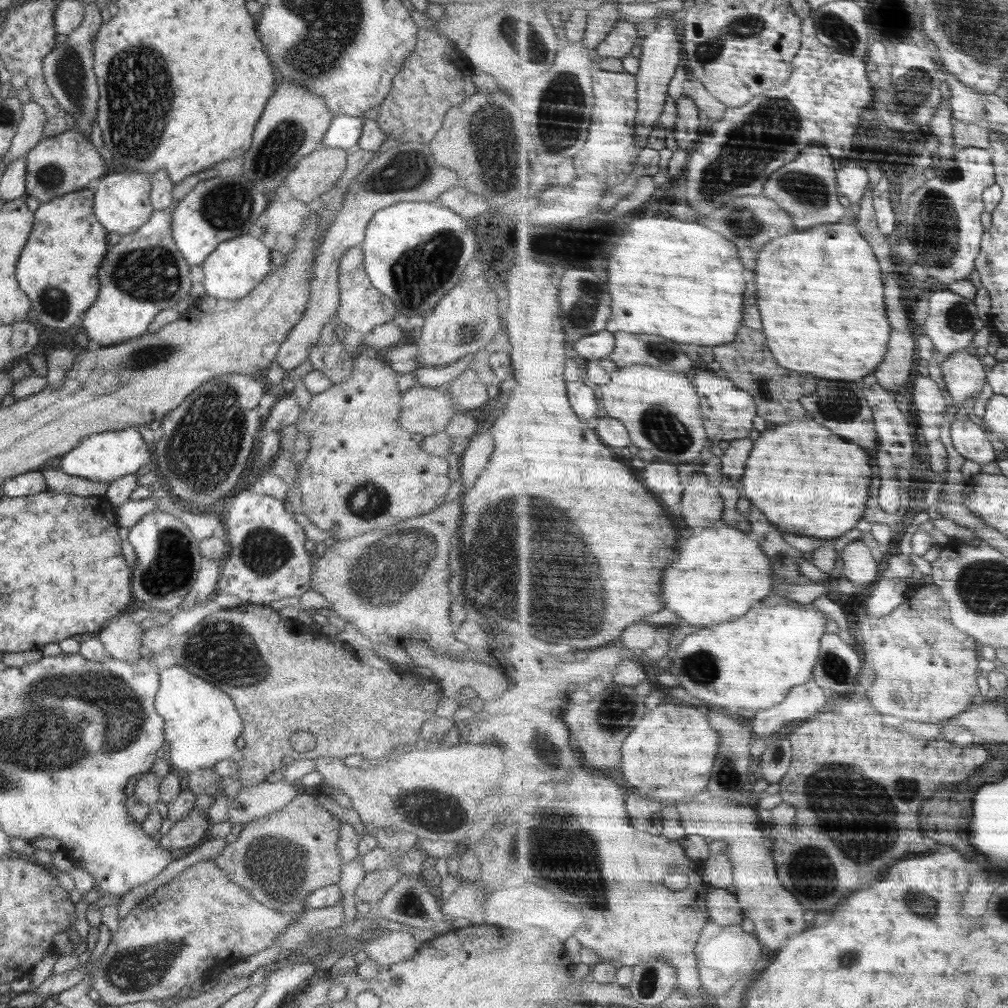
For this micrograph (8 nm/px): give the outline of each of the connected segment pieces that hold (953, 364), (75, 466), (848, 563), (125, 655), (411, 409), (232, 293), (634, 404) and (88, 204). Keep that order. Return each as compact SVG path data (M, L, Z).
M966 349L946 358L942 370L947 389L959 407L968 398L975 400L989 382L989 368Z
M126 428L114 432L100 432L84 437L76 448L68 451L68 456L62 458L58 469L69 476L81 477L94 482L110 484L114 480L135 474L144 464L150 464L152 458L152 447L140 435L138 428Z
M858 538L841 552L843 575L856 586L868 586L882 578L880 562L872 556L872 548Z
M122 612L112 618L95 636L111 654L111 658L124 660L128 664L136 664L136 660L140 660L144 630L140 623L133 621L131 614Z
M415 384L402 392L398 422L408 434L425 437L446 430L456 411L446 391Z
M262 234L236 236L222 241L201 265L204 270L203 285L206 295L226 300L243 299L264 276L273 272L271 249L262 241Z
M634 365L619 368L612 373L612 380L605 385L599 386L602 393L603 406L608 414L622 420L632 434L632 440L636 446L644 450L654 452L658 458L672 462L672 464L696 463L702 450L708 444L708 434L704 426L702 397L698 388L692 384L692 380L686 374L680 372L666 372L662 368L650 365Z
M92 184L87 189L40 203L34 212L34 228L16 264L20 290L28 295L40 323L50 328L66 330L81 323L80 314L98 296L98 268L108 252L108 232L93 214L94 193Z

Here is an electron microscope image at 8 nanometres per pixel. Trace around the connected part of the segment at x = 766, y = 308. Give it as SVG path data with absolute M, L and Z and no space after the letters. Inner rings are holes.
M845 220L780 236L760 252L756 272L758 306L766 322L764 333L776 360L784 367L812 374L816 379L862 382L886 362L892 326L886 310L882 270L874 247L856 224Z

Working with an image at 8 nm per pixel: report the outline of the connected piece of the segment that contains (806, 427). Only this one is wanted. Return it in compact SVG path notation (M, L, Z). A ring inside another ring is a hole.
M816 420L782 424L776 430L768 430L756 442L750 456L748 470L744 474L744 490L756 508L760 508L780 530L794 534L808 534L821 539L837 539L858 526L868 509L868 496L872 496L872 466L874 462L864 452L864 446L836 436L832 430Z

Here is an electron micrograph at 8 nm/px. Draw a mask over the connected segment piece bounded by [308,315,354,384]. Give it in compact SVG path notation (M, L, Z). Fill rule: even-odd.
M334 315L330 319L330 323L323 327L316 346L310 349L310 355L308 355L313 370L324 373L330 378L332 384L342 383L346 377L352 375L352 367L354 367L354 364L352 366L344 364L340 368L340 356L336 356L342 350L342 342L336 340L332 330L335 330L335 327L340 323L341 320L337 315Z

